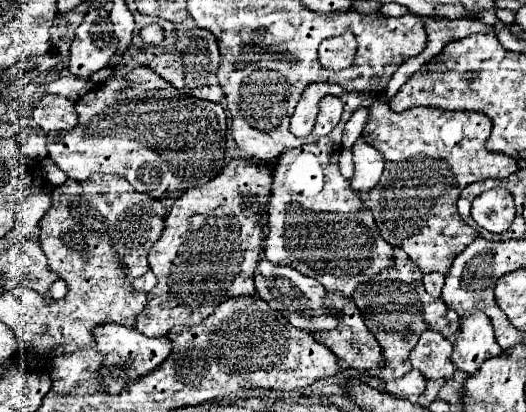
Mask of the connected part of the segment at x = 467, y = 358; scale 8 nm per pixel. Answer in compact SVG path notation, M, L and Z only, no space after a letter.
M484 313L460 317L460 331L452 351L452 363L458 369L474 375L486 359L492 359L500 353L502 349L496 343L494 329Z

